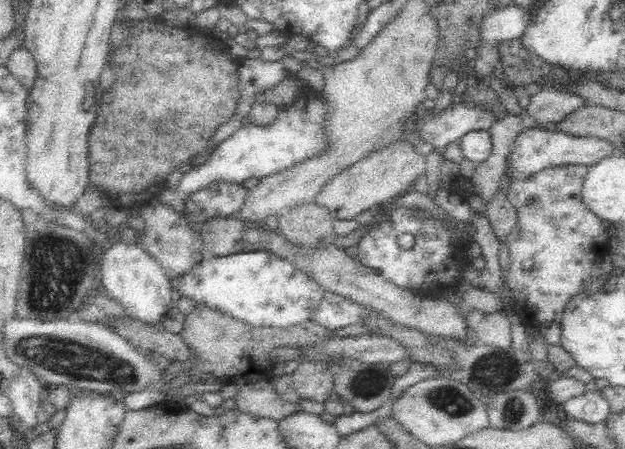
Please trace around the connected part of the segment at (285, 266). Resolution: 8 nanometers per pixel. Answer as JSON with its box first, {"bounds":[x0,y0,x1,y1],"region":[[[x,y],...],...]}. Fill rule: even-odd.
{"bounds":[171,250,321,327],"region":[[[261,250],[237,252],[224,256],[207,255],[200,264],[193,267],[191,272],[181,278],[171,280],[171,285],[177,285],[181,294],[193,295],[197,302],[205,301],[252,325],[262,325],[263,323],[263,325],[281,325],[282,327],[310,320],[310,313],[320,299],[321,289],[313,279],[296,269],[290,261]]]}

